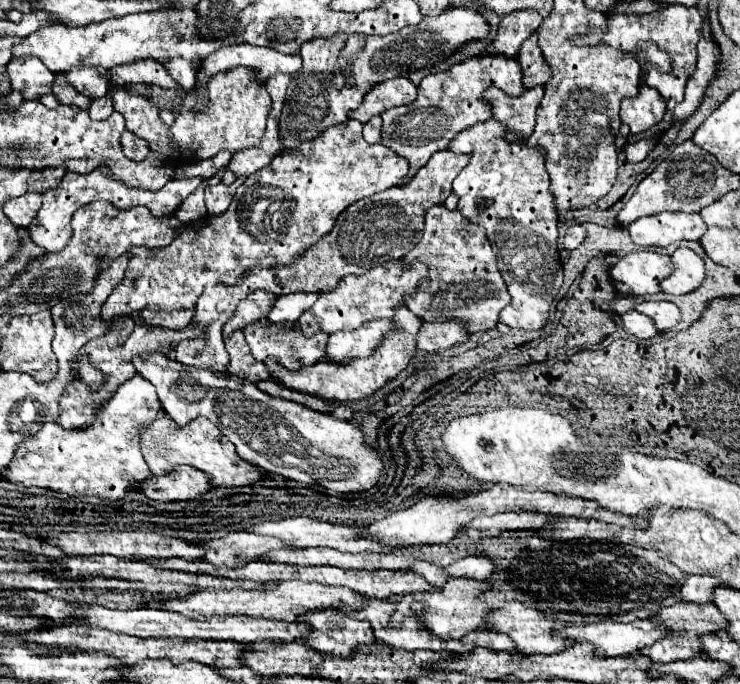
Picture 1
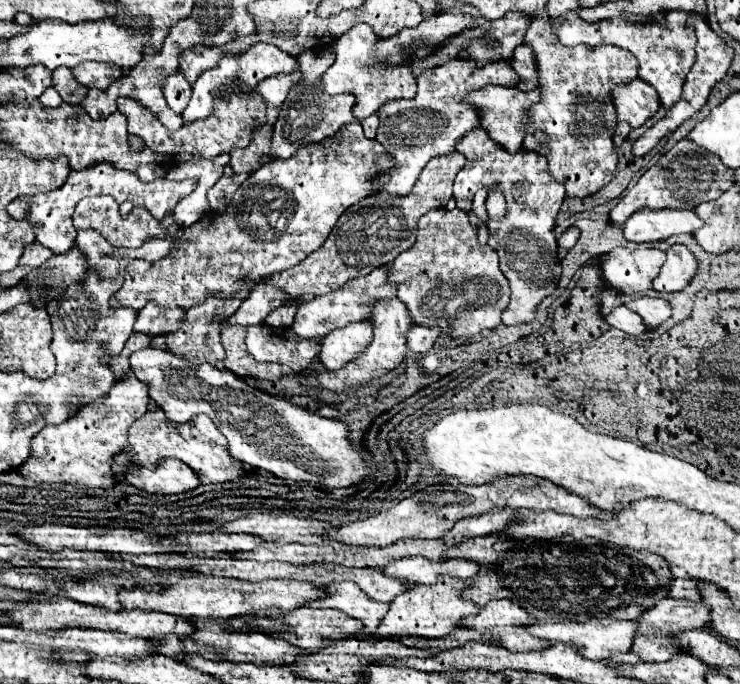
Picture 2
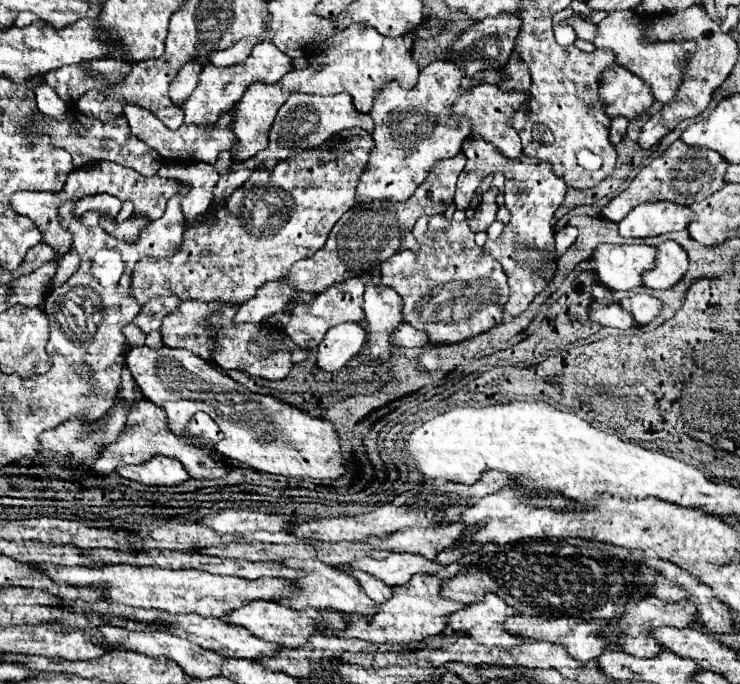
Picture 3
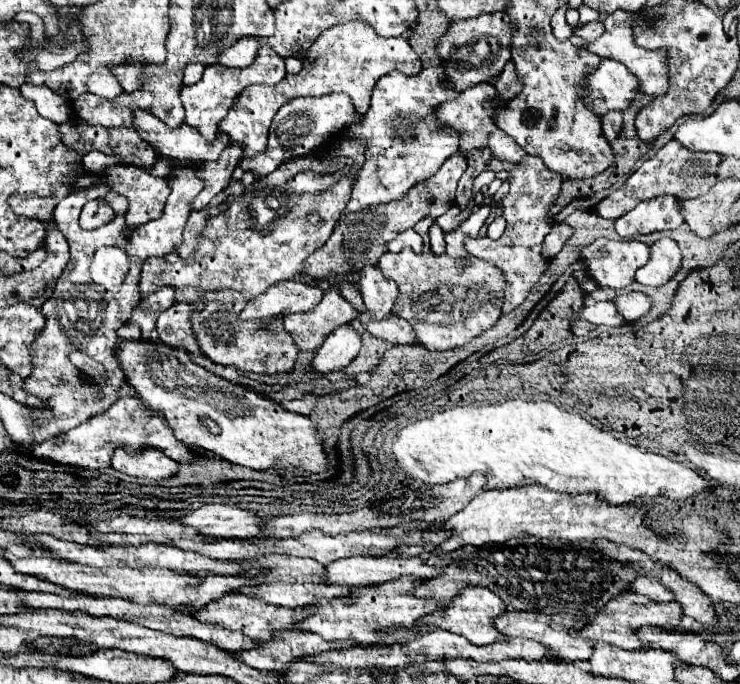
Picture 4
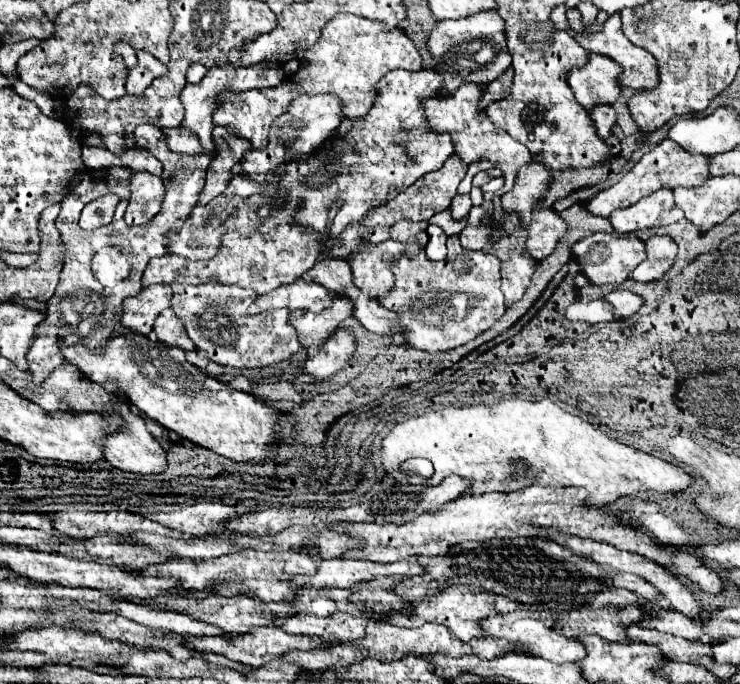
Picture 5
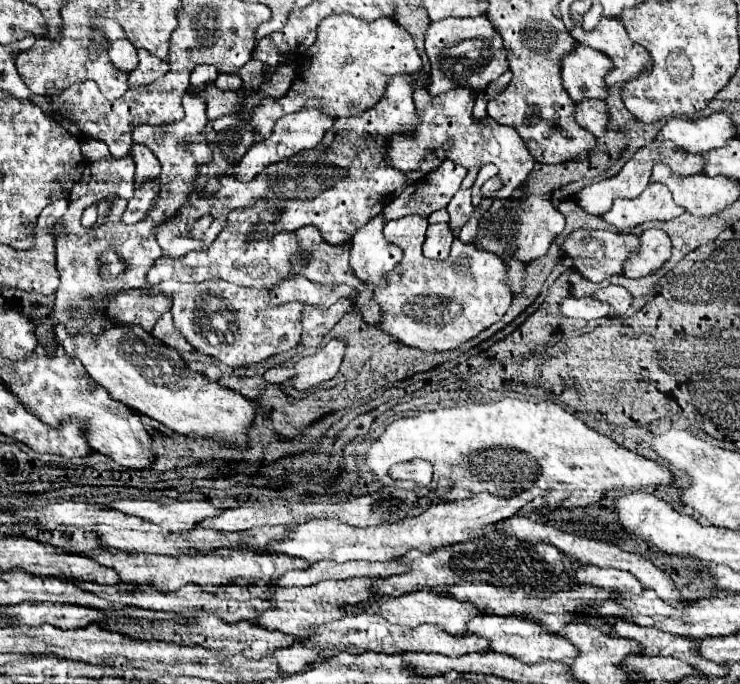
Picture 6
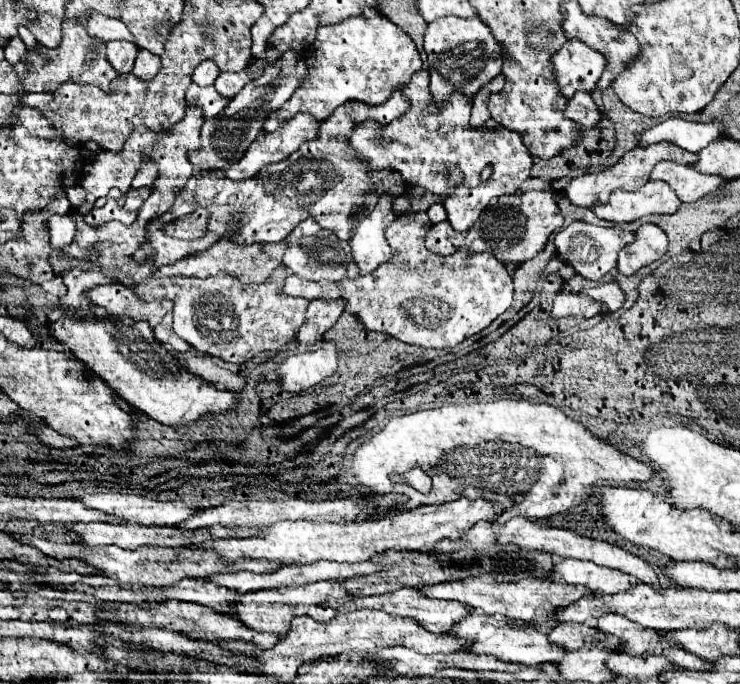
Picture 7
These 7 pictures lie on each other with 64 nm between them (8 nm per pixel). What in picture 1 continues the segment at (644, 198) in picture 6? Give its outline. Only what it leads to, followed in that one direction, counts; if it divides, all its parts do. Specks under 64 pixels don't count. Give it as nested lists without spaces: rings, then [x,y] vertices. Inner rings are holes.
[[[660,212],[630,222],[628,234],[638,246],[668,246],[676,240],[700,240],[704,228],[700,214]]]

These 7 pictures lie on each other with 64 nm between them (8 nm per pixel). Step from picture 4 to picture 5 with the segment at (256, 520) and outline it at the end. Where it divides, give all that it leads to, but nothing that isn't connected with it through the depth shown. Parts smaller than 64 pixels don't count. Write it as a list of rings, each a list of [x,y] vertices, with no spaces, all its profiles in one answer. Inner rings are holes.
[[[198,502],[192,506],[180,504],[172,512],[156,512],[146,506],[134,506],[130,508],[130,512],[138,512],[140,516],[160,522],[162,526],[168,526],[182,534],[224,532],[224,528],[220,528],[220,520],[226,520],[228,516],[236,516],[236,510],[232,506],[212,504],[212,502]]]

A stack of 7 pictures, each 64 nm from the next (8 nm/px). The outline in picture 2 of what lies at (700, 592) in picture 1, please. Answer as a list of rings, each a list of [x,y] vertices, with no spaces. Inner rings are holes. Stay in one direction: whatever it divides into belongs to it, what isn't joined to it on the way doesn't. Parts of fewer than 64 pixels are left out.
[[[674,578],[668,586],[668,598],[698,602],[698,588],[692,578]]]

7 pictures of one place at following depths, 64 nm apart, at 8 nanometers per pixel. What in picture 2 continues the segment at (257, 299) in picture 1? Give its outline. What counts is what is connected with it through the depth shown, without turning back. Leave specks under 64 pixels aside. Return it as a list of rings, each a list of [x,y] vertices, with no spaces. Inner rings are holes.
[[[258,284],[250,296],[242,302],[242,306],[230,316],[228,324],[242,324],[242,326],[252,326],[264,322],[264,318],[290,302],[290,296],[272,284]]]

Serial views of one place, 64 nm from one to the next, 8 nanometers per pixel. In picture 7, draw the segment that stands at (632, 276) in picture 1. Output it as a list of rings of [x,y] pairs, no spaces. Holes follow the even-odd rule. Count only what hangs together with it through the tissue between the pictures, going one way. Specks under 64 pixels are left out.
[[[572,222],[570,226],[562,228],[560,232],[556,232],[554,244],[558,254],[562,256],[564,262],[568,262],[578,274],[582,274],[588,280],[600,280],[604,274],[612,272],[616,268],[616,260],[618,260],[618,252],[630,244],[634,240],[632,232],[624,232],[620,228],[602,228],[602,226],[594,226],[588,222]]]

